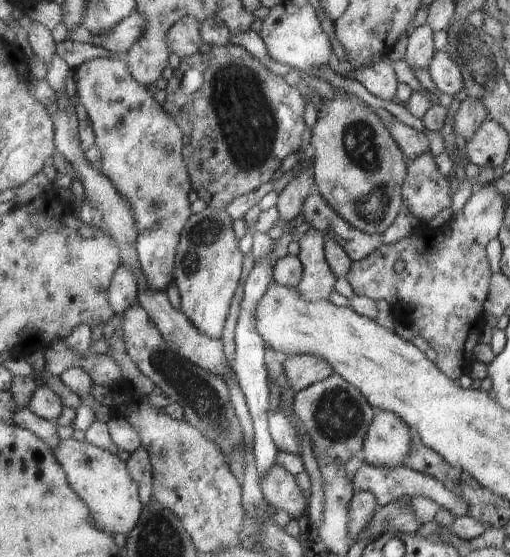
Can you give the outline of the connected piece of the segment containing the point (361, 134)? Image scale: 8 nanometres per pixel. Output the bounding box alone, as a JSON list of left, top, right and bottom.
[309,92,407,234]

